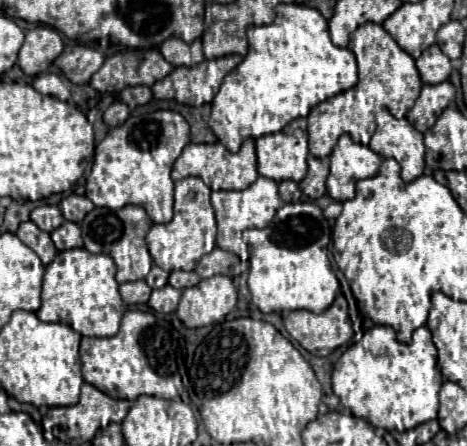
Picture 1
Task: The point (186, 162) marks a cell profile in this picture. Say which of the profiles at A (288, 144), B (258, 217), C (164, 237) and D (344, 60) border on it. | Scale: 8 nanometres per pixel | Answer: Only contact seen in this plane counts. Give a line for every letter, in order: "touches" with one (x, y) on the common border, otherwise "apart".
A: touches (256, 158)
B: touches (237, 189)
C: touches (198, 177)
D: touches (239, 147)

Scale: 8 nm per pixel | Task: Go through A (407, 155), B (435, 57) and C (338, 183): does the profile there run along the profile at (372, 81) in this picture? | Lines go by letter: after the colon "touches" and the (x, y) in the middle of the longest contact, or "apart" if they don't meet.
A: touches (394, 114)
B: touches (418, 72)
C: touches (351, 138)

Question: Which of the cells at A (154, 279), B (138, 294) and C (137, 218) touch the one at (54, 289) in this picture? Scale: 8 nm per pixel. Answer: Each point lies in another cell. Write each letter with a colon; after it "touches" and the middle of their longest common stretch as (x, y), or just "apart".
A: apart
B: touches (121, 297)
C: touches (110, 257)

